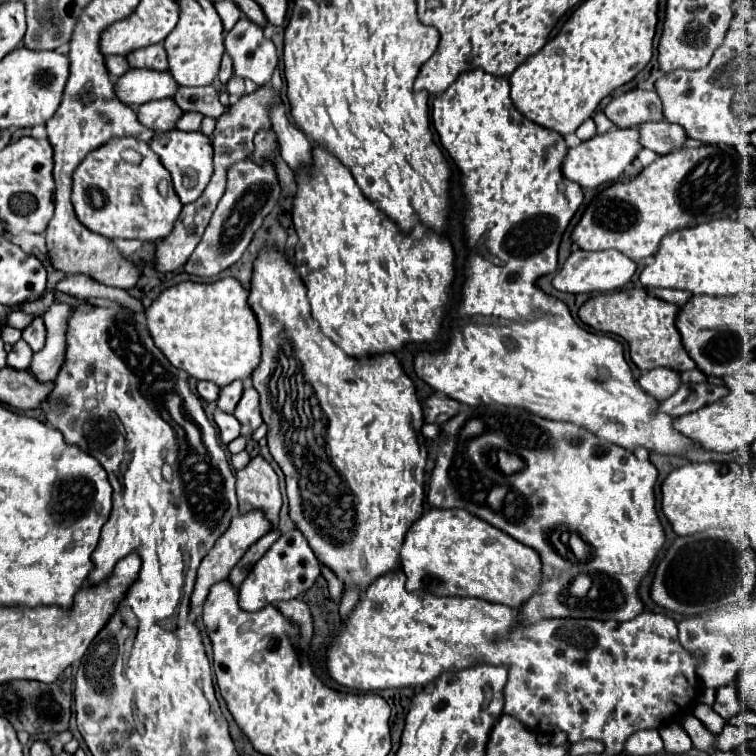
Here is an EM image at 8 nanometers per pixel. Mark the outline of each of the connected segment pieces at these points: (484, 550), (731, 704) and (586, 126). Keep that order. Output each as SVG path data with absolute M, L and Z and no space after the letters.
M428 509L408 529L400 549L408 591L428 591L438 597L462 595L490 603L520 607L542 579L540 557L504 531L484 523L464 509Z
M726 685L716 689L716 703L712 707L722 719L732 719L742 711L742 701L738 699L736 685Z
M588 119L588 121L584 121L578 129L576 129L576 137L580 139L580 141L586 141L586 139L592 139L596 135L596 125L594 125L594 121L592 119Z

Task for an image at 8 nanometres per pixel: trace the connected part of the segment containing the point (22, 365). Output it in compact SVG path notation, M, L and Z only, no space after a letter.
M20 339L20 341L18 341L14 347L12 347L12 351L8 353L6 365L8 365L8 367L12 367L12 369L16 369L16 371L28 369L32 355L34 355L34 353L32 353L32 349L28 347L28 343Z

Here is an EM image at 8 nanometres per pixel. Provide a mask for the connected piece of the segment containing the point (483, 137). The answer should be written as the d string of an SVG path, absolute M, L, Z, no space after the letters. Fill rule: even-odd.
M480 69L476 71L468 71L468 73L462 73L458 77L458 81L454 81L442 95L438 95L432 103L432 123L434 123L434 129L440 137L440 145L446 149L448 157L454 161L454 165L458 167L460 171L460 183L462 183L462 195L464 195L464 237L466 237L466 245L472 247L478 239L484 239L484 245L488 247L490 255L498 257L502 263L500 265L488 265L486 271L468 271L464 273L464 285L462 285L462 299L456 307L456 317L460 319L474 319L474 317L496 317L496 319L506 319L506 321L496 321L496 323L462 323L462 327L454 327L450 331L450 337L448 337L448 345L444 345L444 349L440 351L418 351L414 355L414 371L416 375L428 383L434 391L440 391L444 395L448 395L450 399L458 401L458 403L464 403L464 405L482 405L482 403L500 403L500 405L508 405L508 407L520 407L520 409L526 409L534 415L540 415L544 419L554 419L554 421L570 421L570 423L576 423L576 425L582 425L586 427L588 431L592 431L594 435L606 439L606 441L612 441L624 449L634 449L634 445L642 445L646 447L648 451L656 451L656 453L664 453L664 455L670 455L670 453L684 453L688 449L692 449L692 441L686 439L684 435L680 435L674 427L672 427L672 417L670 415L660 415L656 413L656 399L650 399L650 395L646 395L638 383L634 381L632 373L630 373L630 367L624 359L624 351L622 351L622 345L602 333L590 333L590 331L584 331L580 325L576 325L576 321L572 319L566 303L562 303L560 299L552 297L552 295L546 295L540 287L538 287L538 277L542 275L548 275L548 273L554 273L556 271L556 257L558 257L558 245L560 245L560 239L562 239L562 233L566 231L570 219L574 217L574 213L578 211L578 207L582 205L584 201L584 195L582 195L582 189L568 181L562 171L560 171L560 163L568 151L562 135L550 131L550 129L544 129L532 121L528 121L520 111L514 109L512 105L512 99L510 99L510 85L504 77L492 77L492 75L486 75L482 73Z

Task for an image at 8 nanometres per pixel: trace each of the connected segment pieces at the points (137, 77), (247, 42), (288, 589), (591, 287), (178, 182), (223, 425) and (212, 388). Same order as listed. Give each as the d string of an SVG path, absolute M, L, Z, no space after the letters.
M128 69L122 77L114 81L114 91L118 99L166 99L172 97L178 83L168 71L152 69Z
M242 17L226 33L224 45L234 61L234 73L238 77L250 79L260 87L270 83L278 65L278 55L274 43L264 37L262 27Z
M292 529L286 535L280 535L278 541L266 551L266 555L252 567L250 575L244 579L244 583L238 589L238 593L240 593L238 605L244 611L258 611L266 605L294 599L308 587L312 587L312 583L318 579L318 575L320 575L320 563L318 563L314 551L310 549L310 545L306 543L306 537L302 537L302 533L298 529Z
M574 251L562 269L554 275L552 285L564 293L606 293L624 287L636 271L636 263L620 251Z
M168 131L168 133L156 133L152 143L152 151L160 157L162 165L170 171L174 189L180 197L180 201L192 203L196 201L202 191L206 189L210 177L212 177L212 139L206 137L204 133L184 133L184 131Z
M214 411L214 421L220 429L220 439L224 445L228 445L232 439L236 439L240 435L240 423L234 415L230 413L224 413L224 411Z
M200 381L198 383L198 395L206 401L216 401L218 399L218 393L220 393L220 387L212 381Z

